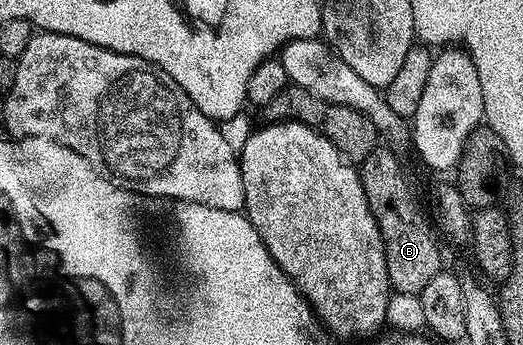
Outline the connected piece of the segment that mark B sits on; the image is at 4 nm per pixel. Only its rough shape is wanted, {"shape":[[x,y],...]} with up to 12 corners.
{"shape":[[378,147],[359,172],[389,284],[420,295],[441,249],[401,161]]}

